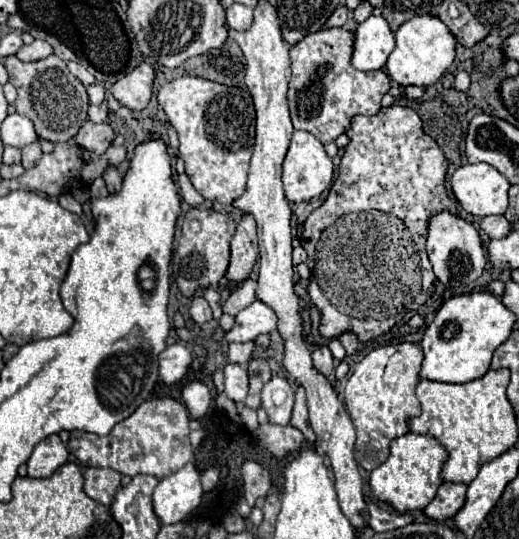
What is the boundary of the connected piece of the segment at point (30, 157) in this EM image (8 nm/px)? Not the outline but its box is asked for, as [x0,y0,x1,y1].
[22,141,42,169]

